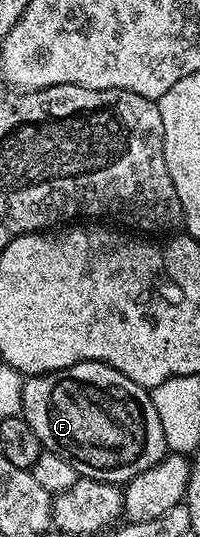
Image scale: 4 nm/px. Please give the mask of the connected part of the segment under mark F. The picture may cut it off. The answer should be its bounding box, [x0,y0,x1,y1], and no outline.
[21,360,167,486]

